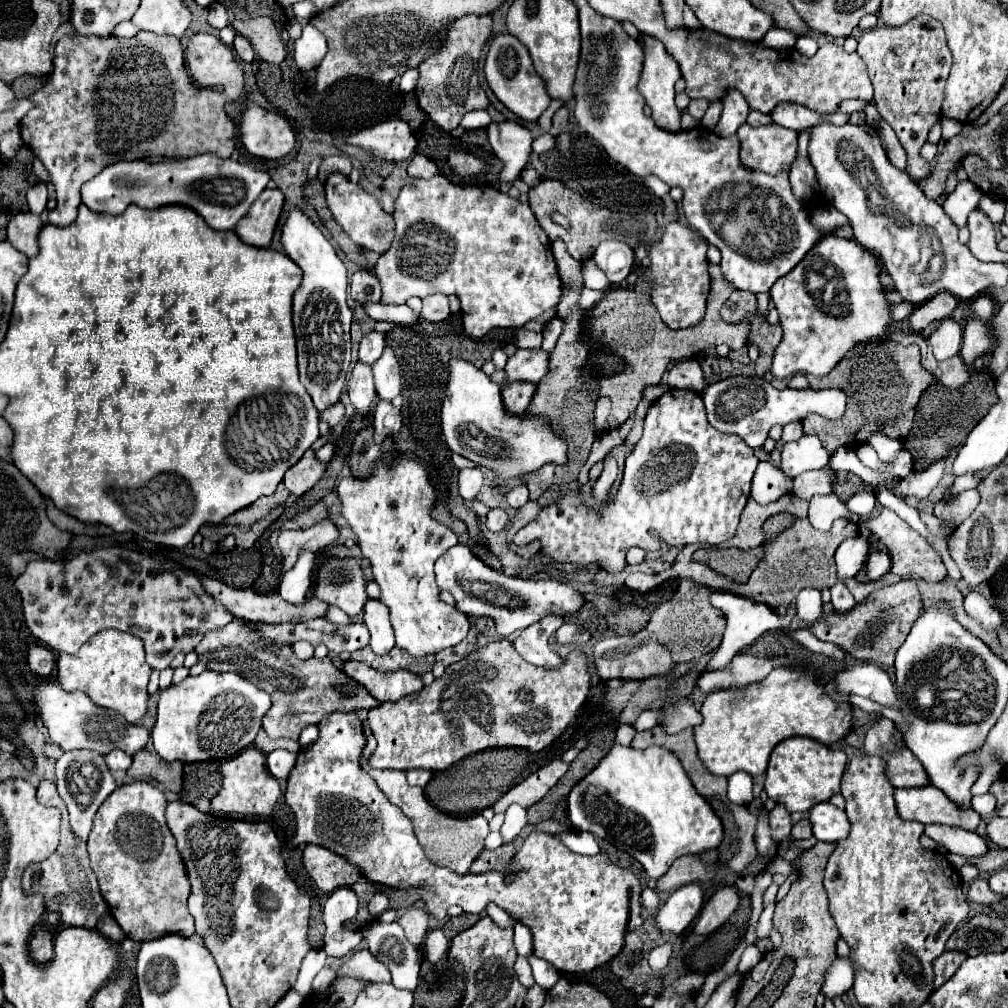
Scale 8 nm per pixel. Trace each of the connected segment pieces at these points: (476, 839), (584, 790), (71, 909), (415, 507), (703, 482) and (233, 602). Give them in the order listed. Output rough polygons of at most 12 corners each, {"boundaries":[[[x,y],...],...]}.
{"boundaries":[[[368,734],[361,766],[412,822],[424,854],[464,876],[484,850],[482,814],[452,818],[406,772],[372,769]],[[614,744],[572,788],[574,828],[654,880],[716,850],[720,818],[660,746]],[[48,780],[38,802],[62,810],[56,852],[24,872],[26,890],[56,904],[62,926],[96,930],[108,904],[86,844]],[[394,456],[338,486],[396,646],[462,642],[434,562],[458,544],[430,516],[426,468]],[[668,390],[612,502],[564,492],[518,530],[554,562],[628,566],[734,536],[758,466]],[[202,578],[206,592],[244,620],[284,624],[326,614],[328,604],[282,600]]]}

